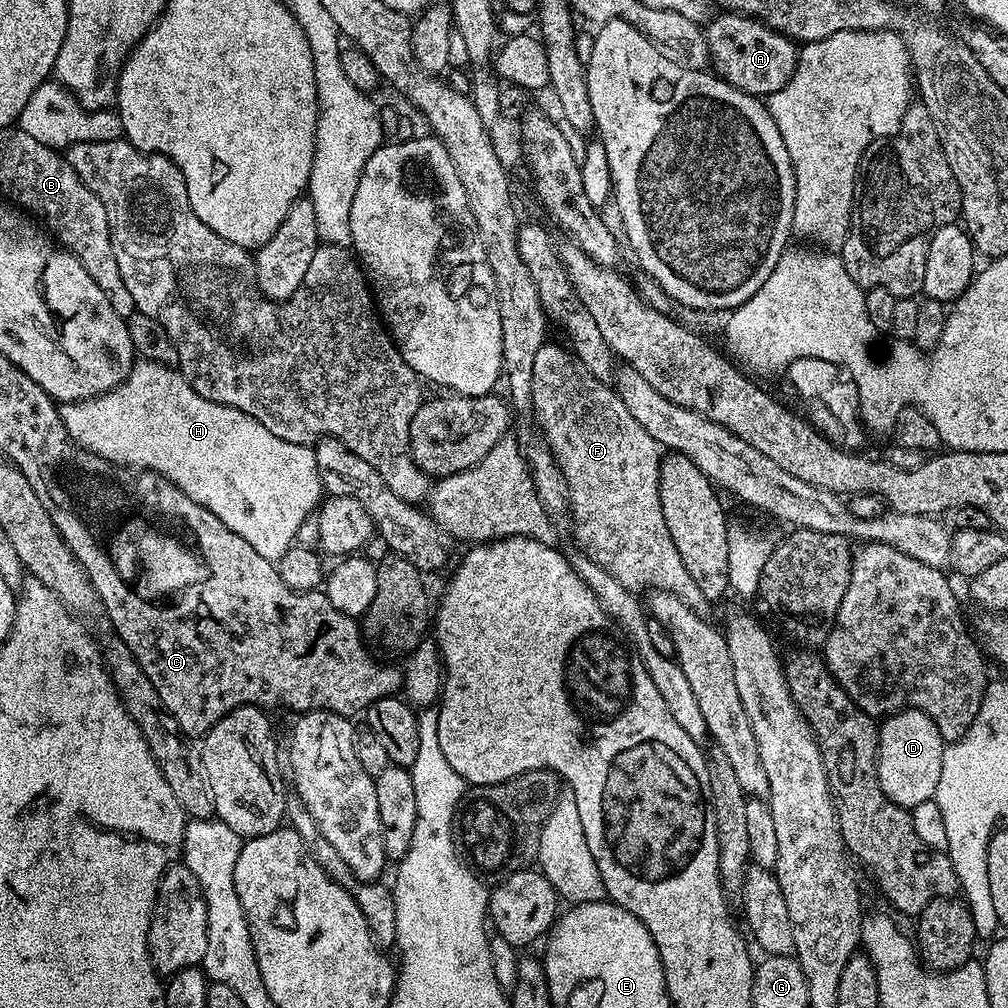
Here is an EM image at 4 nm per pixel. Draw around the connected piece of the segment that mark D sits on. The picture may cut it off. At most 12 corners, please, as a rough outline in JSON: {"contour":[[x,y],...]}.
{"contour":[[883,717],[876,773],[900,808],[933,799],[946,741],[934,718]]}

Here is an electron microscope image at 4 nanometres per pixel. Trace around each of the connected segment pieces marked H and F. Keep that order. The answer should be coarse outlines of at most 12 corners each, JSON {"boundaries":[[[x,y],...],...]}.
{"boundaries":[[[137,359],[60,404],[78,447],[157,472],[279,560],[316,453]],[[560,344],[531,415],[579,551],[702,617],[658,490],[661,445]]]}

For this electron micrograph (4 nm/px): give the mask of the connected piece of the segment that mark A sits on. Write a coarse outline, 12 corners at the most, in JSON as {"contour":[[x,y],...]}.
{"contour":[[753,16],[703,25],[711,71],[757,98],[790,82],[798,48]]}

